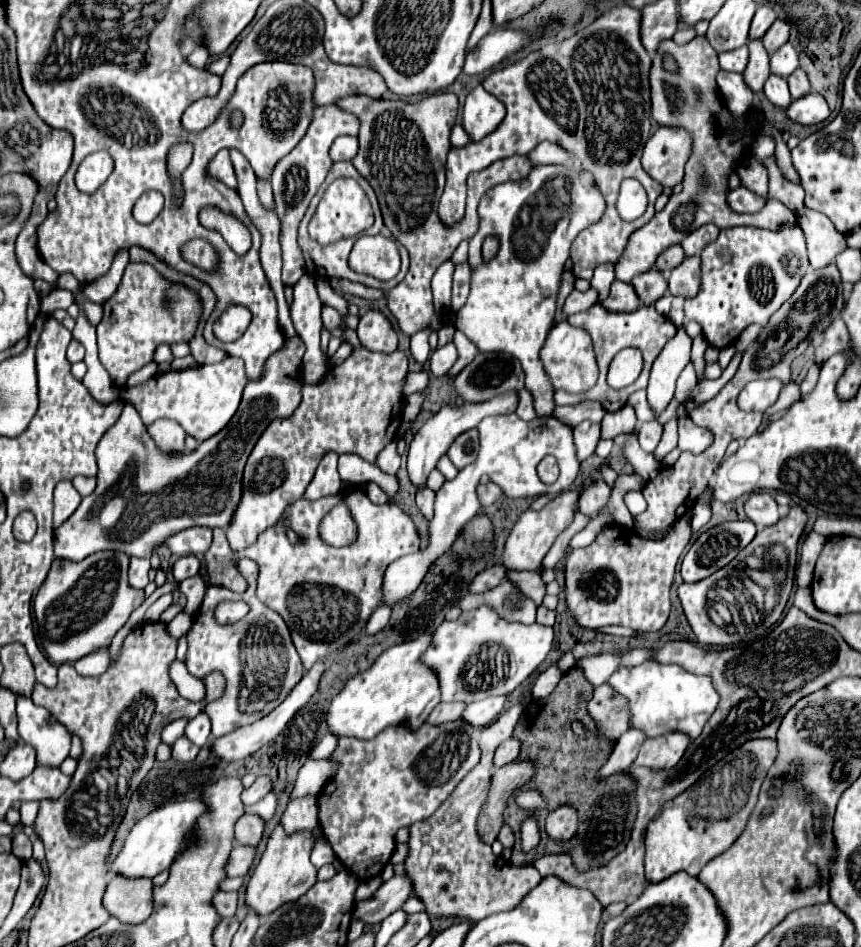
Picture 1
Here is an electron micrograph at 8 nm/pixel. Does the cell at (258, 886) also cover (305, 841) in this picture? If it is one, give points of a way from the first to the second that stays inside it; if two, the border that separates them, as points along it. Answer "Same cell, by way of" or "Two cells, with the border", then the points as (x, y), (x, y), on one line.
Same cell, by way of (274, 872), (290, 854), (295, 842)

